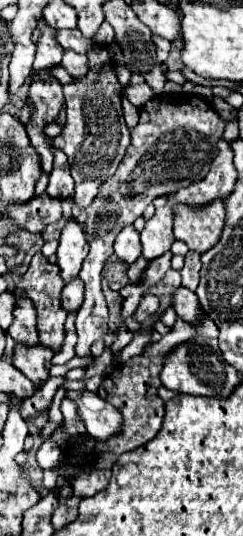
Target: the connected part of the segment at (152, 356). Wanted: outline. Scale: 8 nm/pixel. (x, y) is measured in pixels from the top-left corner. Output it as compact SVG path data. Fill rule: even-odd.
M205 315L205 321L203 321L203 329L201 327L193 327L181 319L177 319L175 327L171 329L171 333L163 335L159 343L153 343L149 345L141 357L135 357L133 361L129 363L117 363L117 367L111 371L111 377L105 377L101 387L99 387L99 395L105 397L105 401L113 403L115 407L121 409L123 413L123 435L119 437L113 437L109 441L99 441L99 459L93 463L93 467L89 467L89 473L77 473L75 475L75 481L73 481L73 495L77 497L91 497L95 493L99 493L101 489L105 489L109 485L109 479L111 479L111 467L115 465L117 457L125 451L133 451L141 445L145 445L147 441L151 441L159 429L161 429L161 423L163 423L163 415L165 415L165 403L163 399L159 399L157 395L157 389L161 387L161 379L159 379L159 373L161 373L161 361L165 359L165 353L169 353L169 349L175 349L177 345L185 343L185 341L191 341L199 331L203 331L205 335L209 337L217 337L217 325Z

